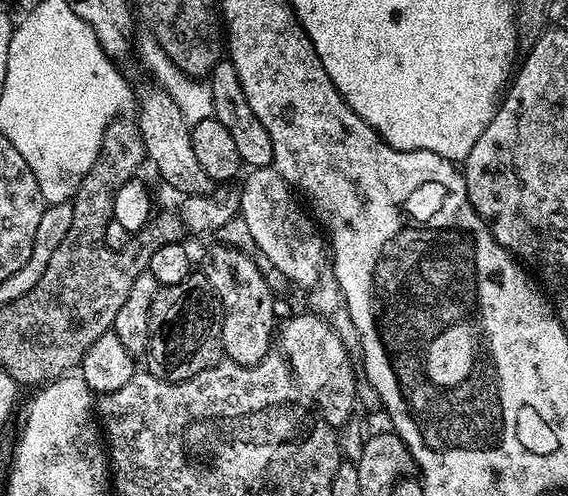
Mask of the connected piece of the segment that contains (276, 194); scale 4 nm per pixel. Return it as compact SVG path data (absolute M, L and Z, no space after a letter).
M260 166L251 169L245 178L246 183L240 186L240 217L248 224L252 240L256 240L258 254L268 256L268 260L272 260L272 264L287 283L315 287L328 258L324 238L315 219L307 213L303 203L295 197L291 187L286 185L277 170L270 166Z

